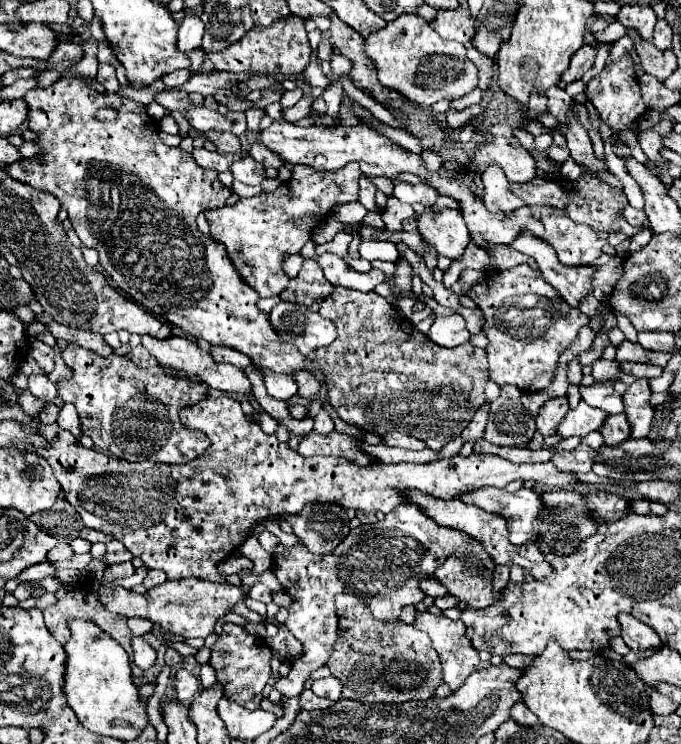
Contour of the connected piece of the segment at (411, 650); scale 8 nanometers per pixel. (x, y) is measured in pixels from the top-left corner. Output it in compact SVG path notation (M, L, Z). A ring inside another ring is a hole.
M337 594L335 608L339 618L337 640L327 666L331 668L331 674L343 684L343 698L389 704L425 700L435 694L435 688L443 682L443 672L439 656L425 632L415 630L401 619L384 622L375 619L357 594Z

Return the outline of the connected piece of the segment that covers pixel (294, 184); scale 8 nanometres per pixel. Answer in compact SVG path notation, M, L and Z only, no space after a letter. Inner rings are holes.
M351 162L341 170L315 170L311 166L293 166L291 180L281 184L273 192L261 192L253 198L241 198L233 206L205 210L205 218L211 226L211 236L225 244L231 262L243 280L253 286L261 298L279 296L289 278L281 270L285 254L296 254L311 238L311 232L319 226L319 216L327 216L335 206L355 202L359 198L361 170Z

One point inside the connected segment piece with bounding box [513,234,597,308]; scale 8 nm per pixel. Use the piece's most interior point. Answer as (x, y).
(574, 284)

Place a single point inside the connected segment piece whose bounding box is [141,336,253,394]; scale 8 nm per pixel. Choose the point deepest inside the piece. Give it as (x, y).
(177, 353)

